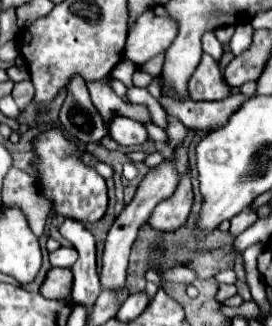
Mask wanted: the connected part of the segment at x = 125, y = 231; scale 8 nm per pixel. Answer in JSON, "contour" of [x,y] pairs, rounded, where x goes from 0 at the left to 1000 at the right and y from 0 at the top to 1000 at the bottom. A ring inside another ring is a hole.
{"contour":[[[618,485],[603,491],[596,503],[581,503],[574,515],[559,515],[529,552],[515,558],[507,583],[500,583],[500,601],[485,607],[485,620],[441,650],[441,663],[419,675],[404,712],[397,712],[397,730],[390,730],[390,755],[382,755],[382,785],[375,785],[375,834],[368,834],[368,865],[375,865],[375,883],[397,883],[397,890],[441,890],[456,883],[463,871],[463,822],[471,822],[471,785],[478,785],[478,755],[485,742],[500,736],[500,712],[507,699],[544,675],[544,663],[559,656],[566,632],[610,607],[625,607],[640,589],[647,589],[647,571],[654,571],[654,521],[640,509],[640,485]]]}

